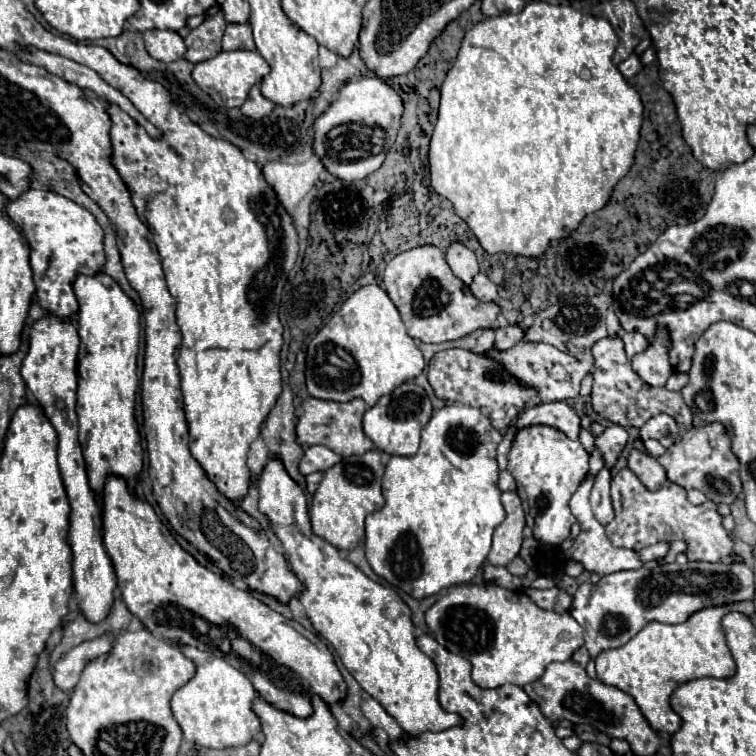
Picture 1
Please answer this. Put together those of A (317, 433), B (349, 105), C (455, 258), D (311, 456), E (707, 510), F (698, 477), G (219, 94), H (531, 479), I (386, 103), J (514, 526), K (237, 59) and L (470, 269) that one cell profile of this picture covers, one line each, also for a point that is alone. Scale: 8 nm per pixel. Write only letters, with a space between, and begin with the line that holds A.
A
B I
C L
D
E
F
G K
H
J

